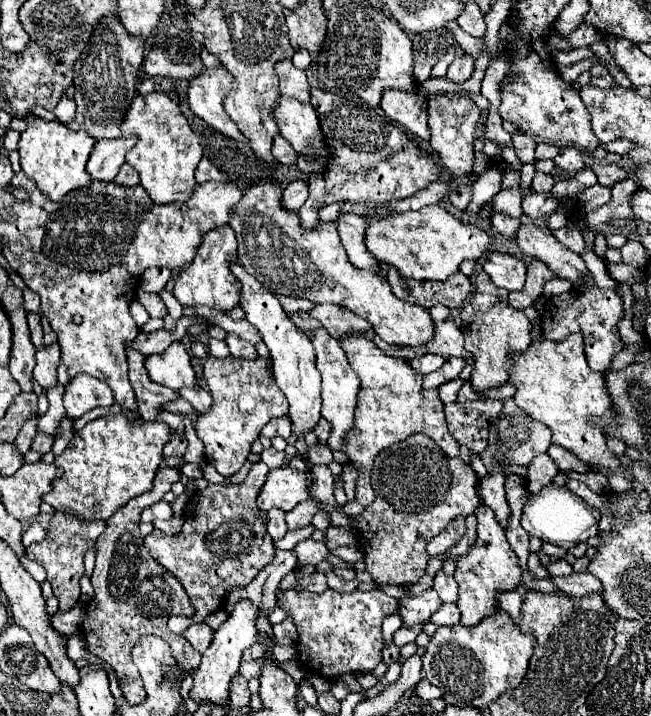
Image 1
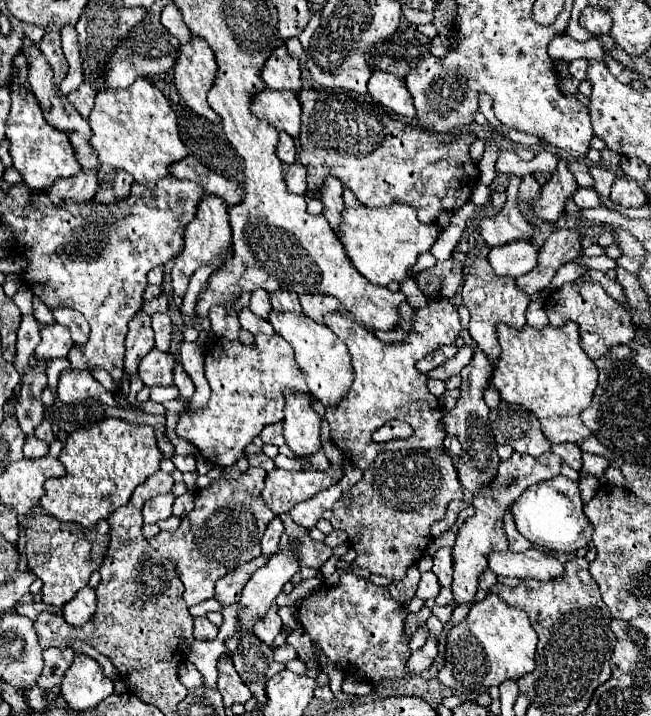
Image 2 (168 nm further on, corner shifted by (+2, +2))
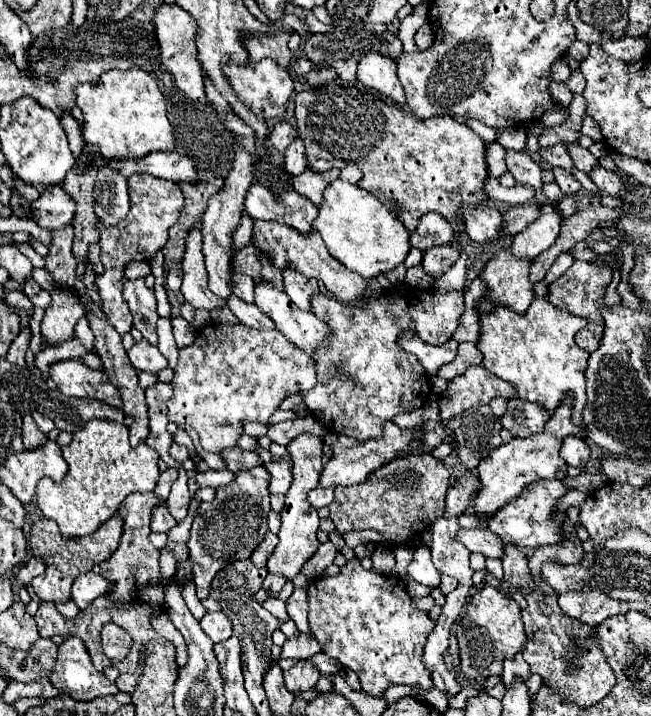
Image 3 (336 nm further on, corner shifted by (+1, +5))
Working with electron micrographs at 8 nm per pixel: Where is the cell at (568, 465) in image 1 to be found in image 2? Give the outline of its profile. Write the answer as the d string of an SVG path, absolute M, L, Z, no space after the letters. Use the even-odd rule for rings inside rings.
M552 444L550 452L558 454L576 472L582 468L582 450L580 450L580 446L574 446L574 444Z

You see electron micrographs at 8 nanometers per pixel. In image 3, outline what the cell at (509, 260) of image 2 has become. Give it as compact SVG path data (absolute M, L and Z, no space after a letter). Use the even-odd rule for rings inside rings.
M545 203L539 209L539 217L529 223L529 227L513 237L513 255L515 257L537 257L541 251L551 247L559 237L559 211L553 203Z

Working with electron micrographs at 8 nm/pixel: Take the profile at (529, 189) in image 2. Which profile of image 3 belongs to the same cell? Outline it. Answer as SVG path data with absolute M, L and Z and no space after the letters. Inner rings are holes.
M507 151L505 155L509 173L521 185L531 185L535 189L541 187L541 167L539 163L525 151Z

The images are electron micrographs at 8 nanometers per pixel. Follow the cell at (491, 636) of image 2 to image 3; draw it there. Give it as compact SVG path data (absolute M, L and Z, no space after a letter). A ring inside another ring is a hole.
M483 585L469 601L465 615L457 627L457 641L461 649L461 669L467 679L485 679L489 675L501 675L503 659L511 659L523 649L527 635L521 621L521 607L499 589Z

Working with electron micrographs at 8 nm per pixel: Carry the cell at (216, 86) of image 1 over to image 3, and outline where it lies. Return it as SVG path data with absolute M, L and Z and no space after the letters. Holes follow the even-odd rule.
M161 3L155 9L155 35L161 49L161 61L173 75L177 87L191 97L193 101L205 101L203 95L203 73L197 61L197 47L195 47L195 19L191 19L177 3Z

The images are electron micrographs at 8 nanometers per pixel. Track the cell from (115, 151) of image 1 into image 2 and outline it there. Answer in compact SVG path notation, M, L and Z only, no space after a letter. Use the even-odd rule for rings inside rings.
M98 168L90 170L90 172L82 170L80 174L72 176L72 178L60 178L60 182L56 182L48 190L48 194L60 206L62 200L66 200L66 198L72 198L78 202L90 200L90 198L94 198L96 190L98 190Z

